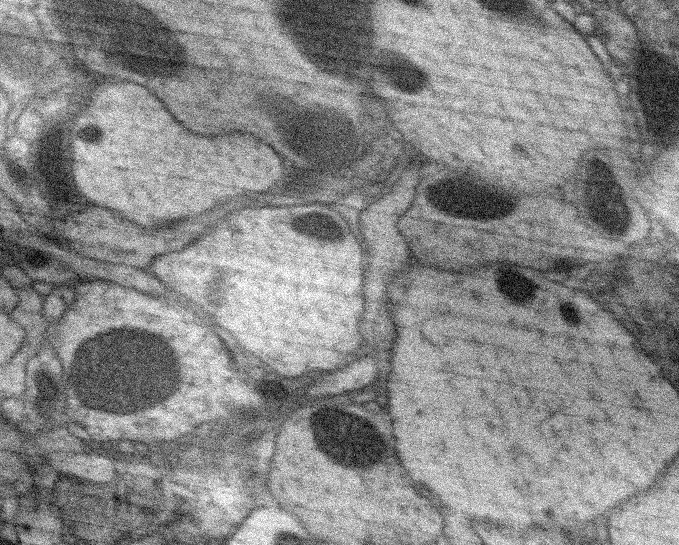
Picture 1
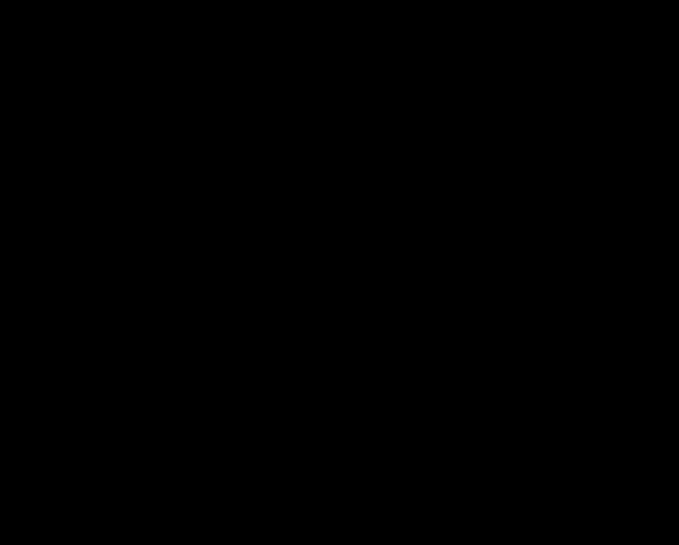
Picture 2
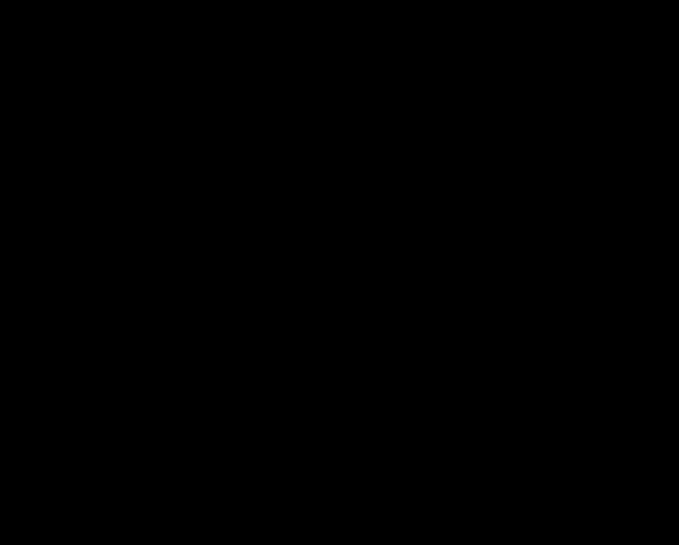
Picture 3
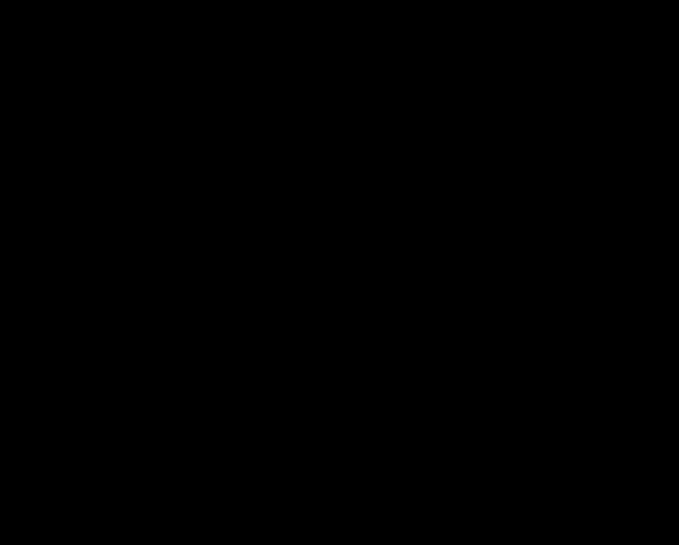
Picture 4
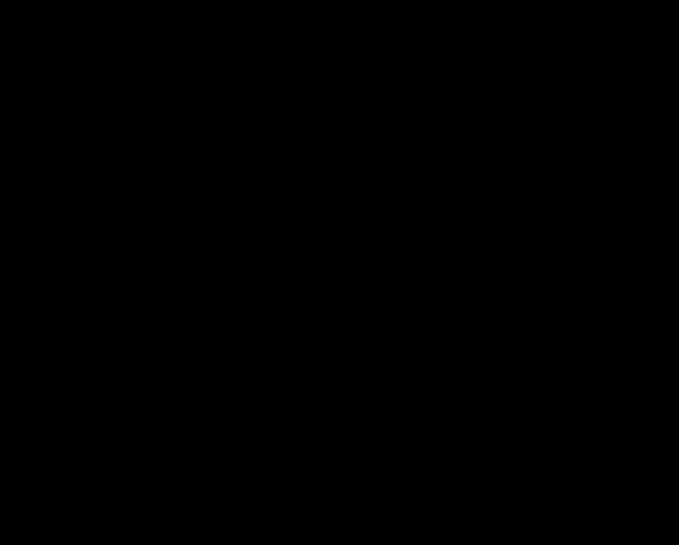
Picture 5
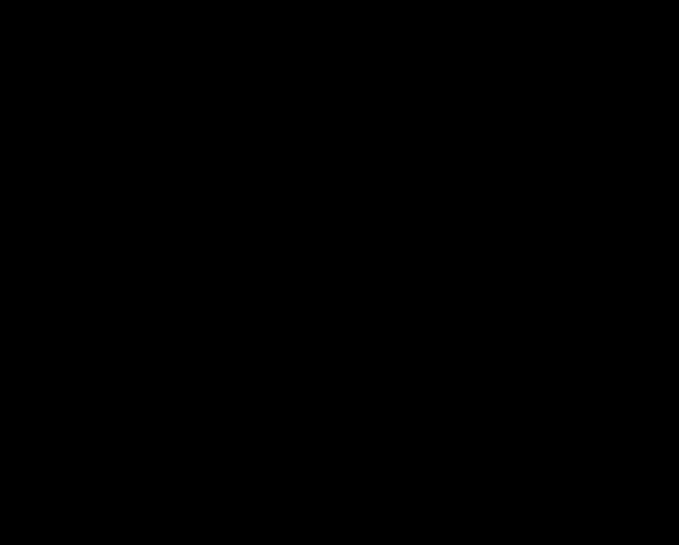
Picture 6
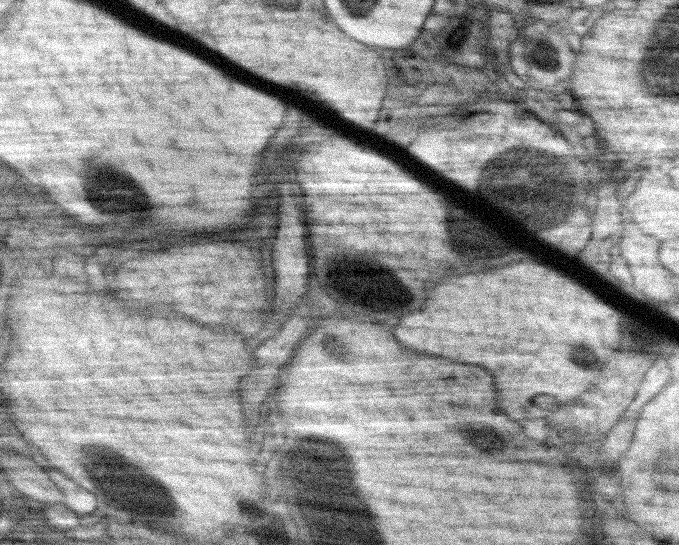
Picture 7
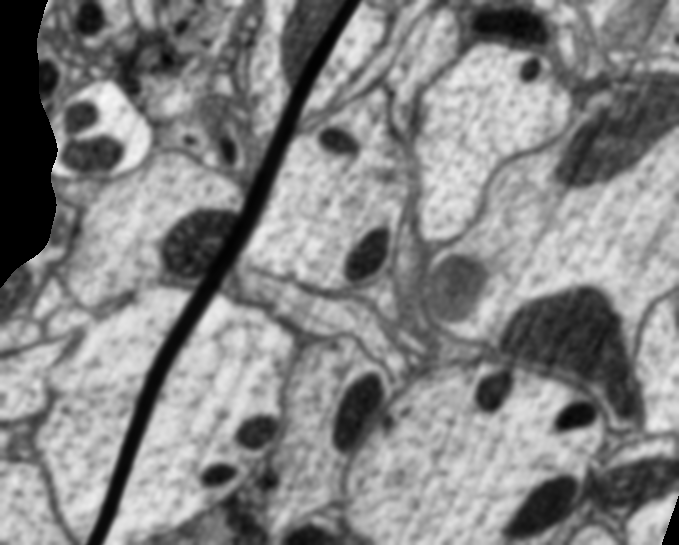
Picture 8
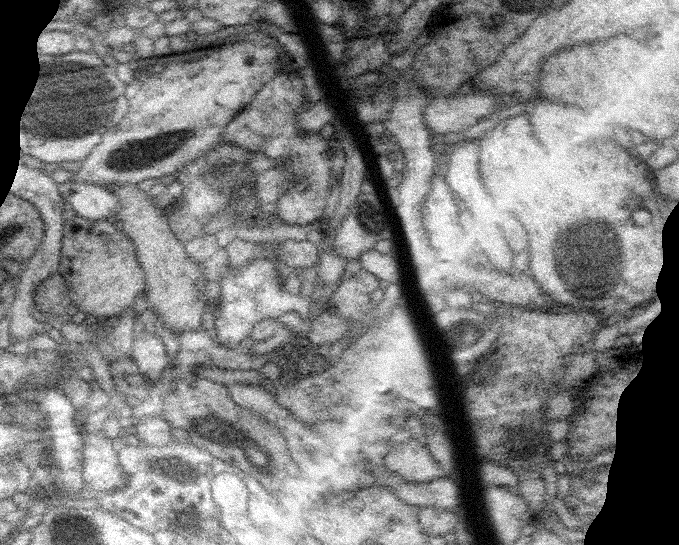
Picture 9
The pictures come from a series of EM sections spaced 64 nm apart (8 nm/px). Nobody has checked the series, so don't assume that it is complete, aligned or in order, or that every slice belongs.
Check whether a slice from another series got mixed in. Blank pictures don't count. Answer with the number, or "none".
9

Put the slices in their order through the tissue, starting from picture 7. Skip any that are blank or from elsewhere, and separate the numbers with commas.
7, 8, 1

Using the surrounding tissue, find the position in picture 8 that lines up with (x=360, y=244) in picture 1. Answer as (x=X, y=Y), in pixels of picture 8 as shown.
(x=340, y=292)

